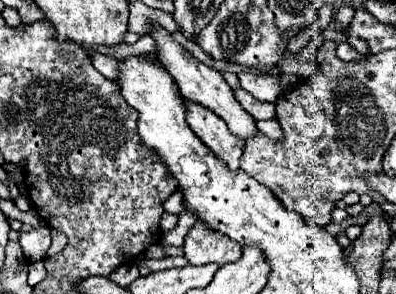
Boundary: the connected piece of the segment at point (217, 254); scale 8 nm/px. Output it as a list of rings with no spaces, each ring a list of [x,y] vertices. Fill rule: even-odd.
[[[199,221],[199,225],[191,227],[191,231],[185,237],[183,249],[191,265],[225,265],[241,257],[241,245],[213,229],[207,229],[205,221]]]

